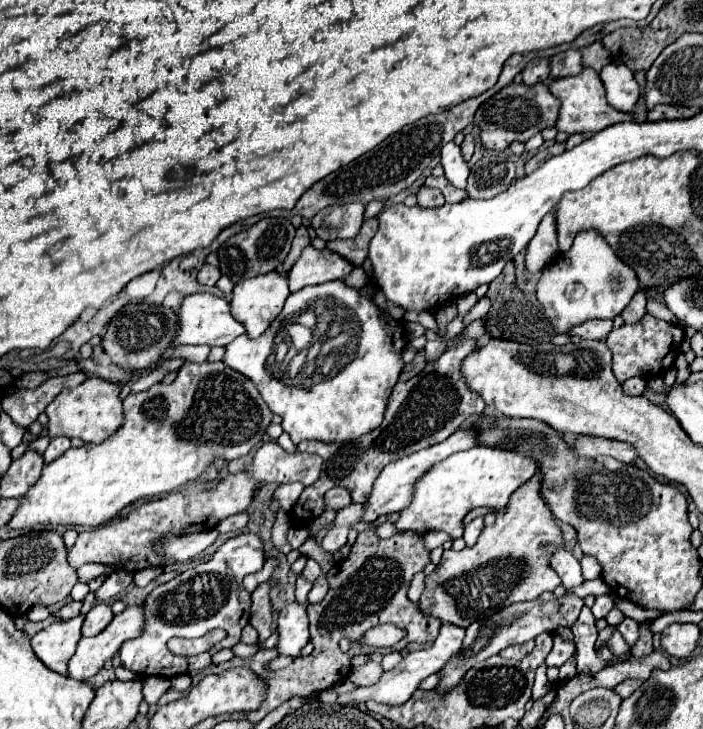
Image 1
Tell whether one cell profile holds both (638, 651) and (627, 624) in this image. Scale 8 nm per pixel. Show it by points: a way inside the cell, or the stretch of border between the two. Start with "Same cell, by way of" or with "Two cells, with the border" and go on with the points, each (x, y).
Two cells, with the border (631, 647), (633, 647), (637, 643), (637, 640), (639, 639), (640, 623)

